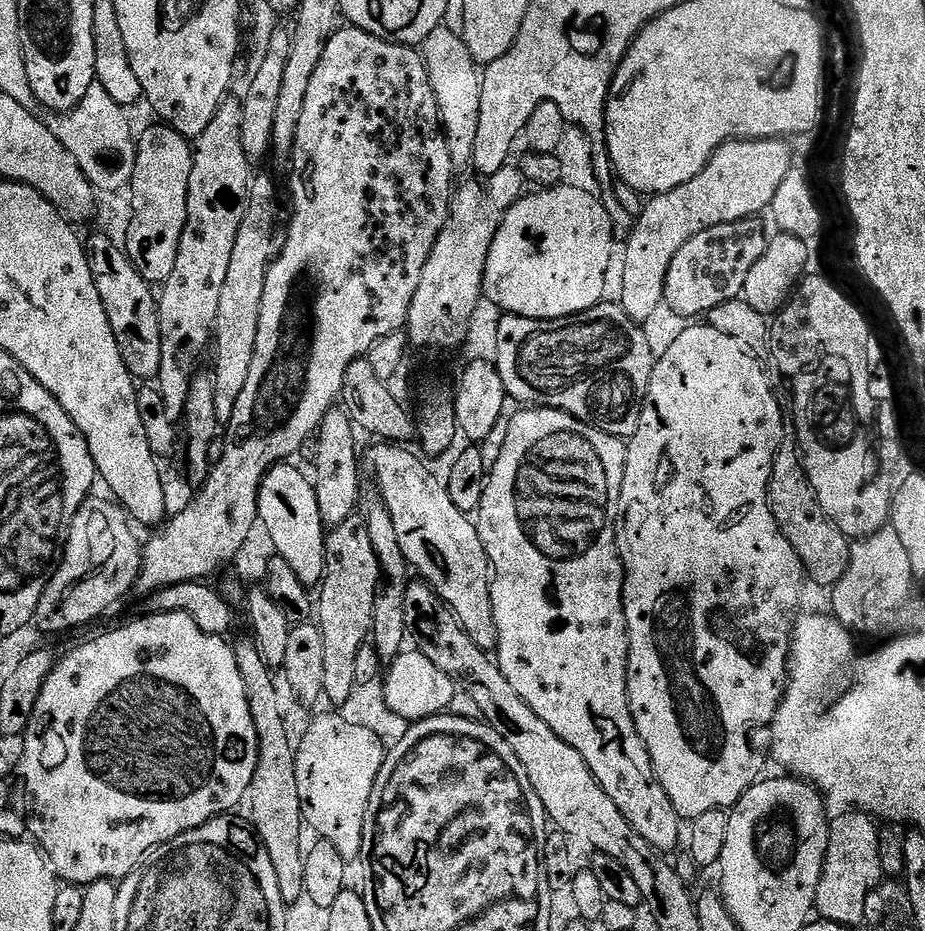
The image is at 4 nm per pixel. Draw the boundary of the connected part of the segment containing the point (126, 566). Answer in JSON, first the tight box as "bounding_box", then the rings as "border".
{"bounding_box":[35,500,142,632],"border":[[[85,500],[78,510],[72,523],[68,547],[64,550],[54,577],[57,585],[69,580],[68,589],[65,592],[45,592],[35,614],[41,626],[52,632],[80,628],[98,619],[103,612],[110,611],[128,591],[131,593],[140,578],[142,540],[136,537],[132,529],[133,521],[129,513],[119,503],[95,504],[94,500]]]}

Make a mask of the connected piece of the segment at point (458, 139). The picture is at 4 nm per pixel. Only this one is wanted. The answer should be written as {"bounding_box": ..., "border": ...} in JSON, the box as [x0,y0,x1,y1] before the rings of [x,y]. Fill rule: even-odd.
{"bounding_box":[422,26,482,161],"border":[[[449,26],[435,28],[422,42],[424,64],[428,68],[430,80],[436,91],[436,101],[440,104],[440,119],[444,135],[448,137],[448,147],[457,161],[467,161],[476,146],[476,135],[480,125],[480,86],[482,72],[476,59],[470,54],[463,35]]]}

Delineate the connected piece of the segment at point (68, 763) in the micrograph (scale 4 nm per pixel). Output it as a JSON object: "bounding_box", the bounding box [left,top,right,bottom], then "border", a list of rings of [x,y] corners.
{"bounding_box":[23,612,259,886],"border":[[[185,612],[158,613],[135,619],[113,632],[104,632],[86,641],[81,648],[74,649],[65,660],[63,657],[57,663],[46,678],[36,703],[36,714],[23,737],[24,780],[28,783],[28,792],[32,795],[37,814],[49,824],[43,847],[57,877],[81,886],[97,884],[99,880],[120,882],[123,876],[130,875],[132,871],[135,873],[162,845],[170,843],[182,828],[192,832],[194,825],[200,821],[239,809],[236,807],[240,799],[249,795],[259,762],[259,734],[252,717],[250,684],[248,686],[244,681],[244,672],[236,661],[235,650],[227,644],[228,640],[223,635],[200,629],[195,618]]]}

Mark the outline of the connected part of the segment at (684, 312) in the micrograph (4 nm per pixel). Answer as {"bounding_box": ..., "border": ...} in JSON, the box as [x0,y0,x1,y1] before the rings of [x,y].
{"bounding_box":[664,218,769,318],"border":[[[756,218],[735,220],[694,234],[694,238],[690,238],[670,262],[664,287],[667,307],[672,307],[680,316],[700,318],[703,312],[712,312],[730,303],[736,295],[739,297],[746,286],[747,275],[769,244],[769,233],[764,233],[758,221]]]}

